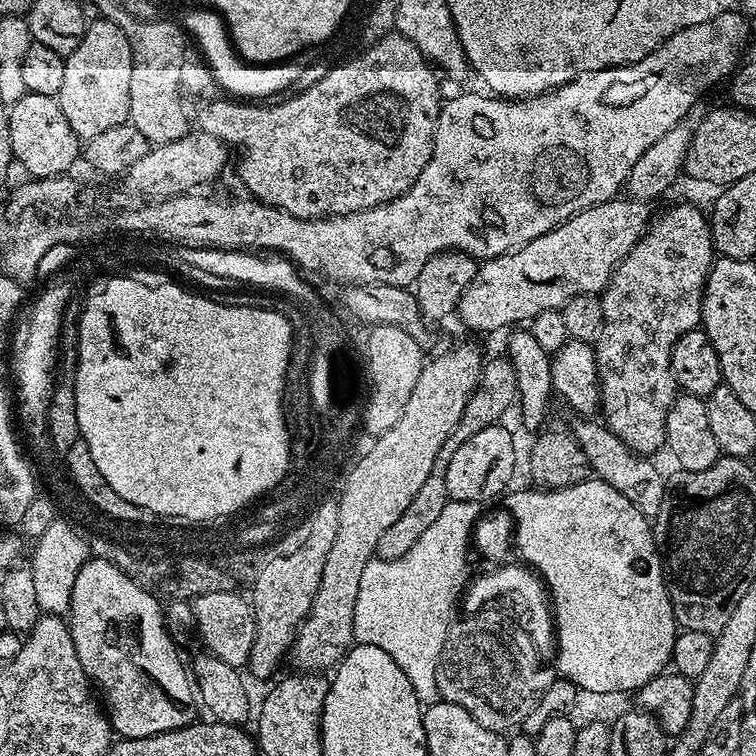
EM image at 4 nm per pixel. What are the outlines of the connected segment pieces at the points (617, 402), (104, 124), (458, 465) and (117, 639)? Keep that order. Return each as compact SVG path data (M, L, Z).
M676 204L653 219L639 242L612 273L612 279L600 296L604 325L594 345L597 378L600 387L602 420L612 433L632 452L653 454L665 447L666 414L678 395L676 379L670 370L674 342L690 330L701 327L700 311L704 301L704 284L712 268L714 249L712 225L692 204Z
M103 18L94 20L93 24L91 21L85 27L82 42L78 42L73 52L67 53L64 62L66 74L62 77L62 90L58 97L62 114L66 114L66 122L70 122L70 130L74 130L74 134L84 142L94 139L98 134L106 134L106 130L114 130L114 126L129 123L130 116L130 44L126 34L114 23Z
M503 423L486 426L486 430L478 430L474 438L466 438L462 446L451 449L452 457L444 468L442 487L446 490L449 500L474 502L480 504L491 496L507 493L516 472L516 444L510 433L504 429Z
M90 558L82 570L78 570L78 578L74 578L74 590L66 613L66 623L74 638L74 650L78 650L82 670L102 697L113 733L126 740L185 728L197 719L194 680L176 653L176 644L164 625L164 612L160 605L161 601L156 596L109 560Z

